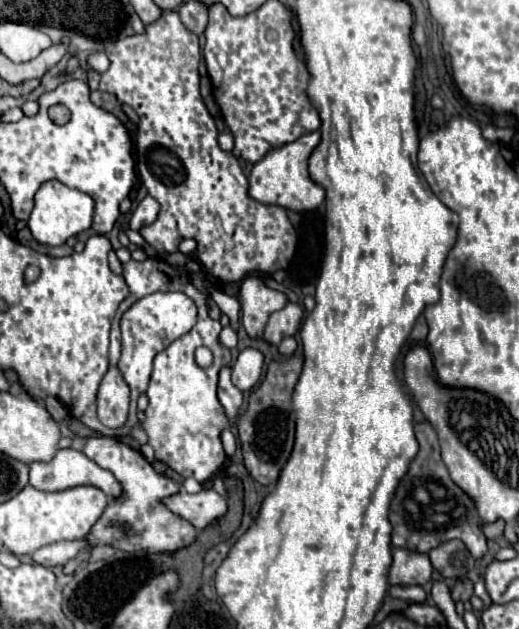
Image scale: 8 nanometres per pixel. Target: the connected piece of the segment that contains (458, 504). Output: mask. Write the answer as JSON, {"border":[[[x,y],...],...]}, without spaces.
{"border":[[[423,421],[415,425],[415,437],[419,441],[419,453],[409,463],[407,473],[397,485],[397,491],[391,499],[389,523],[393,527],[391,547],[403,547],[415,553],[429,553],[433,547],[439,547],[445,541],[461,539],[475,559],[487,555],[487,537],[483,533],[483,521],[477,513],[473,499],[457,487],[449,477],[447,467],[439,457],[439,443],[435,429]]]}

